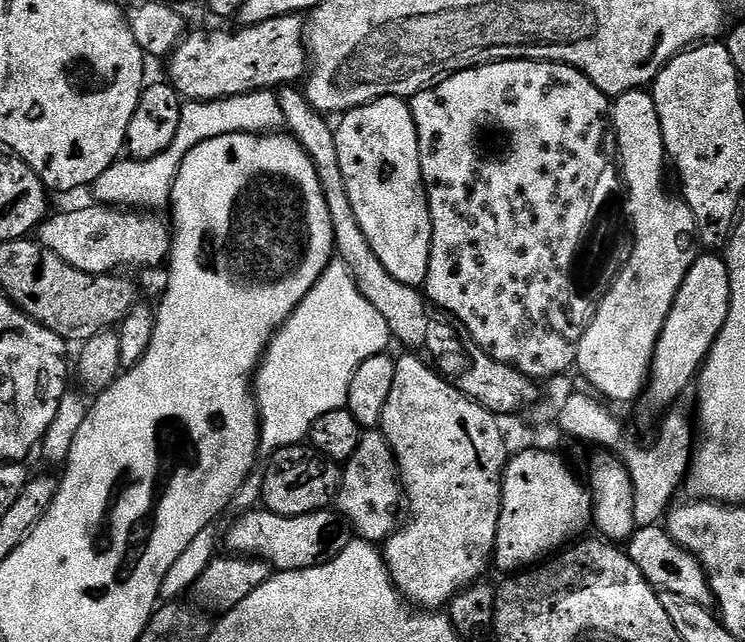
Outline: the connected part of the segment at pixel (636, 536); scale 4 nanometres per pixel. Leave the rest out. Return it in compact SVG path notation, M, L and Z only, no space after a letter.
M659 523L637 527L627 541L626 551L634 566L638 566L640 573L651 582L653 588L660 592L682 594L682 598L690 598L690 602L705 606L713 603L712 587L708 584L708 575L704 573L700 560L672 539Z

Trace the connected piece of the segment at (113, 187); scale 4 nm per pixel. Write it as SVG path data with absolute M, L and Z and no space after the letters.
M275 91L247 92L241 96L227 96L221 100L190 100L183 105L181 121L173 144L149 160L121 158L109 166L90 192L96 195L95 203L121 210L160 210L169 203L172 187L184 156L202 142L226 134L250 132L253 134L276 134L285 127L280 97Z

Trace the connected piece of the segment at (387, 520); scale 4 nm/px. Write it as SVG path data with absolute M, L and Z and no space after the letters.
M368 430L363 433L358 442L358 450L343 465L340 478L340 494L334 504L341 516L348 521L353 533L361 540L383 542L396 531L398 521L396 515L400 512L402 504L402 485L400 483L400 468L396 464L396 455L384 437L383 431Z

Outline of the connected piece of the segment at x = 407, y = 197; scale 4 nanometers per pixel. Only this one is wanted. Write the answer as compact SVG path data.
M383 96L381 100L372 100L360 108L351 108L339 120L340 128L338 124L335 129L338 162L342 166L346 194L350 194L350 206L354 206L354 218L358 226L362 226L362 234L370 242L378 262L386 266L393 278L403 284L423 285L432 253L432 219L428 209L428 193L424 190L420 143L411 103L398 96Z

